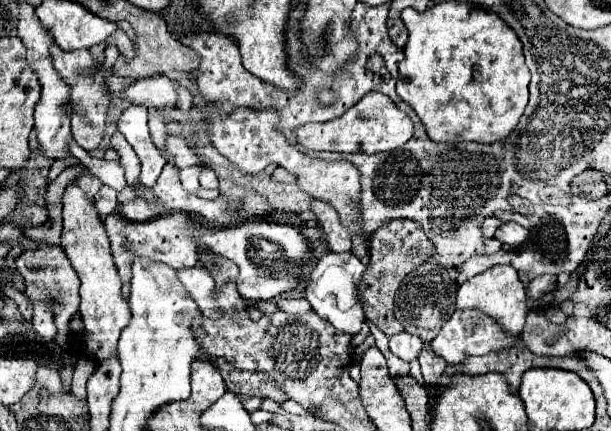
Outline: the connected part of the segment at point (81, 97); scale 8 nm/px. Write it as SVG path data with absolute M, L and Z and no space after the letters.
M52 45L52 57L54 57L54 67L56 71L64 77L66 83L72 87L72 135L76 143L90 151L96 149L104 137L104 127L106 127L106 109L110 105L110 93L102 91L106 85L106 75L102 73L102 65L96 63L90 57L90 51L62 51L58 45Z

